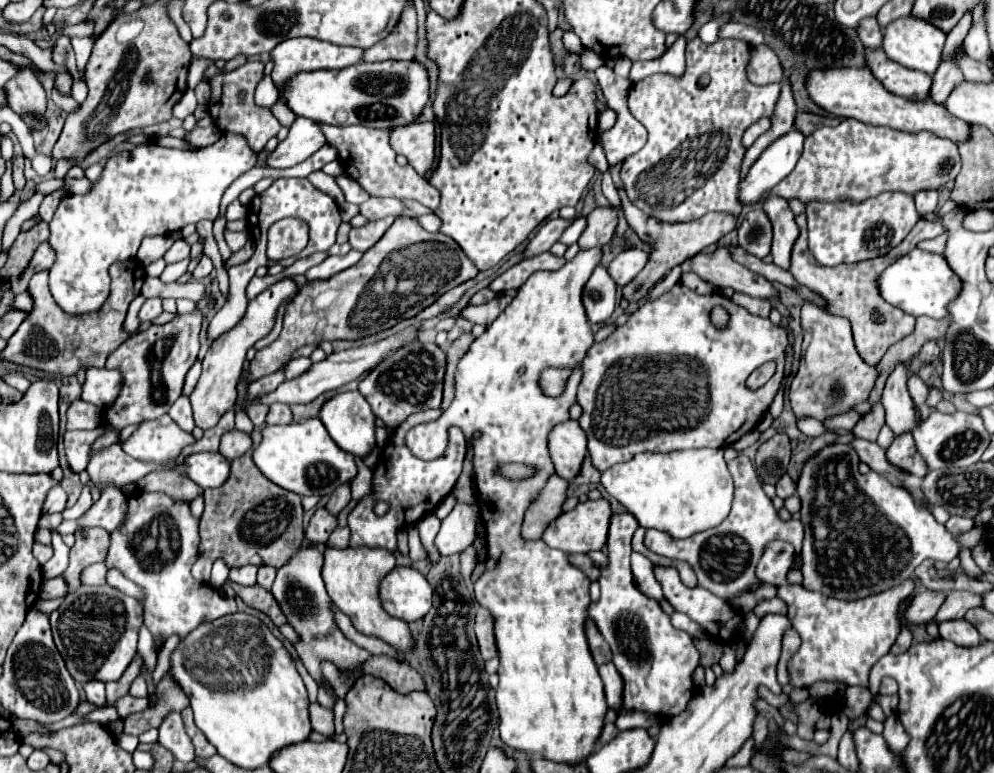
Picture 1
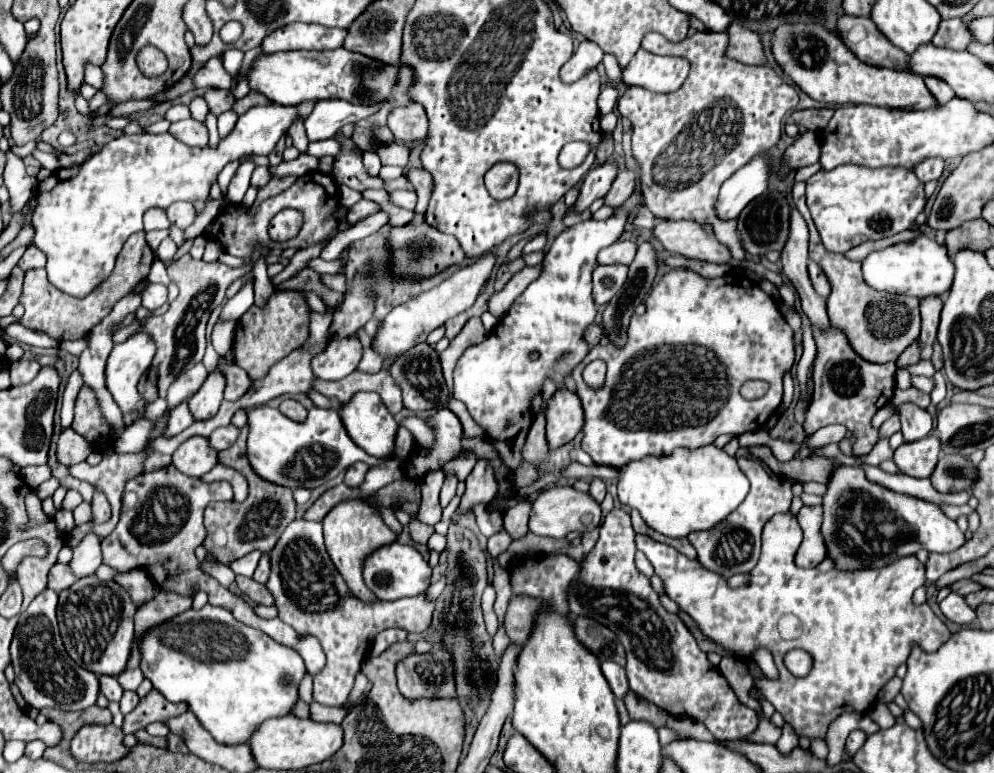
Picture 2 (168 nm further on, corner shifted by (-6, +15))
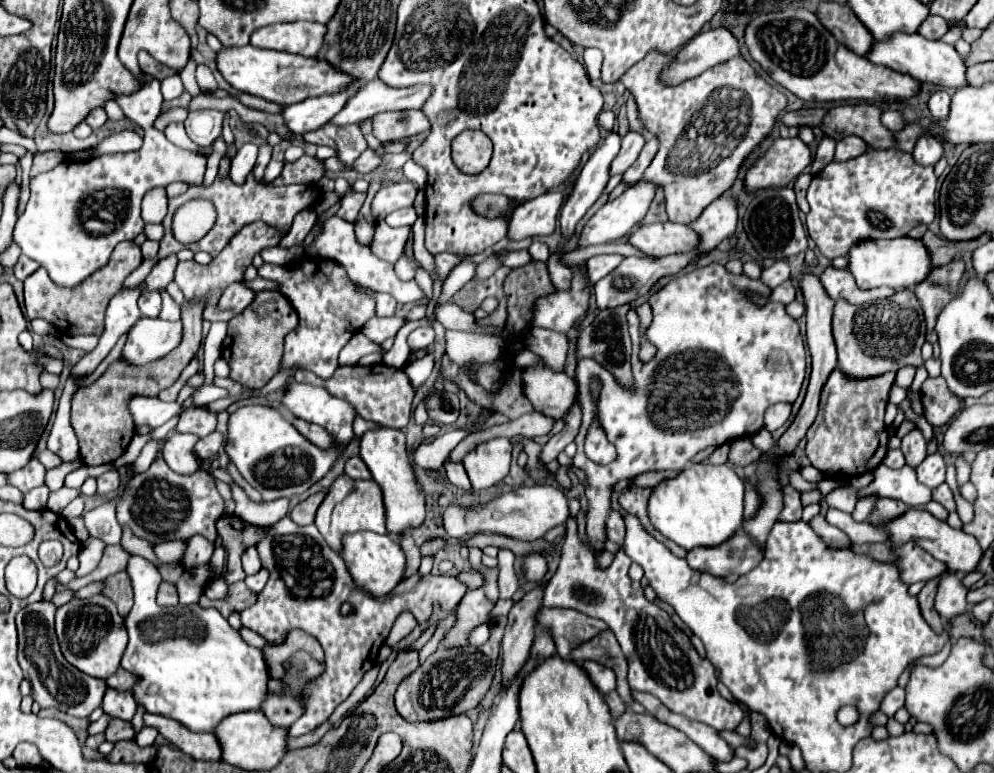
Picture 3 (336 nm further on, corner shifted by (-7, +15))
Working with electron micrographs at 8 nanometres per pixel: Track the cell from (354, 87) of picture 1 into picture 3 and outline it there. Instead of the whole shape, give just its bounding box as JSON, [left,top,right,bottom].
[217,44,353,104]

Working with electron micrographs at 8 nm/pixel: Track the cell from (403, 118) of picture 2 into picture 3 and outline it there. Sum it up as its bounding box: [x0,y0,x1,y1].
[371,110,431,142]

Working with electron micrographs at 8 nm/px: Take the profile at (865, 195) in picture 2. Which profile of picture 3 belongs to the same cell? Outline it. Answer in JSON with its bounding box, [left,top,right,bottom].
[807,148,937,260]

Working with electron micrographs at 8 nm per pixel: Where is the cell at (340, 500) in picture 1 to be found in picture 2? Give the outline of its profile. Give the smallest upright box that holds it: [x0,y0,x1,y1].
[344,462,368,488]

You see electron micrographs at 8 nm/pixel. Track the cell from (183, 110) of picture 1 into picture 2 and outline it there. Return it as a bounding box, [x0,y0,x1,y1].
[190,96,208,122]

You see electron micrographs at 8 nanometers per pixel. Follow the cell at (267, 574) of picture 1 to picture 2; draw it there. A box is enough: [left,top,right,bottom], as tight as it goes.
[254,554,270,584]

